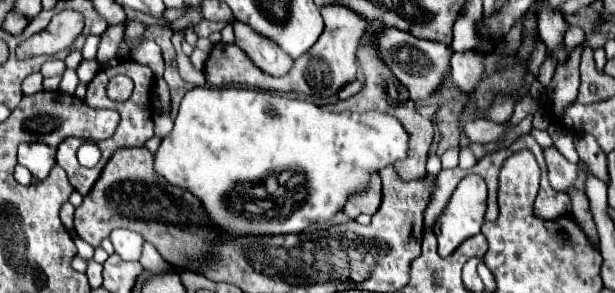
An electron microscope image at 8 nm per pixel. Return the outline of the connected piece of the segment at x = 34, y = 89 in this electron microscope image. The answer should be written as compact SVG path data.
M40 72L30 74L22 82L22 92L24 95L31 95L43 90L43 78Z

